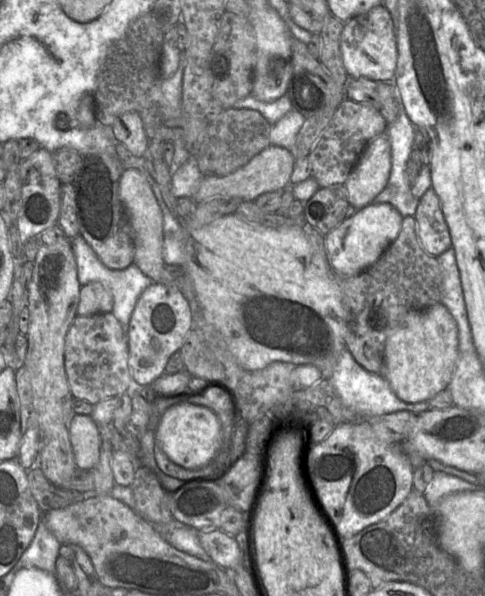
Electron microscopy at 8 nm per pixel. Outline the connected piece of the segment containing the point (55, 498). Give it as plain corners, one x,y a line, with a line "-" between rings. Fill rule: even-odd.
39,466
27,470
27,479
31,494
42,513
64,508
85,498
81,492
54,486

